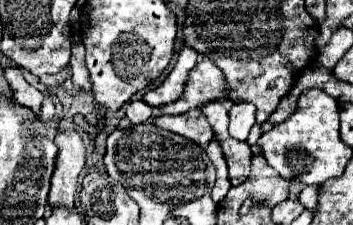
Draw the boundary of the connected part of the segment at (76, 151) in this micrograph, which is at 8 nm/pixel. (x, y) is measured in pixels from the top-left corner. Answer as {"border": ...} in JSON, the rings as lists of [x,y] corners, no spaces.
{"border":[[[77,130],[57,132],[53,142],[59,152],[55,156],[55,170],[51,176],[49,204],[73,208],[79,174],[85,166],[85,142]]]}

